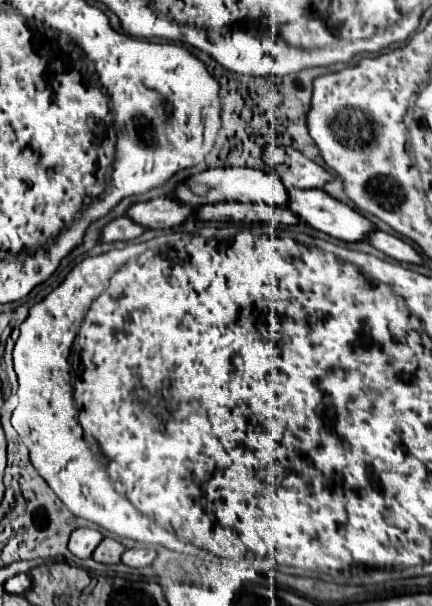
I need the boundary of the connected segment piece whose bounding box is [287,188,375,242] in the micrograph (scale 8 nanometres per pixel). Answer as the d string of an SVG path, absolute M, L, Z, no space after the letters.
M289 188L289 202L287 202L287 208L305 224L309 224L311 228L315 230L321 230L337 240L343 240L343 242L359 242L359 240L365 240L367 234L375 228L365 216L361 216L355 208L343 204L343 202L337 202L335 198L331 198L329 194L325 194L323 190L299 190L299 188Z

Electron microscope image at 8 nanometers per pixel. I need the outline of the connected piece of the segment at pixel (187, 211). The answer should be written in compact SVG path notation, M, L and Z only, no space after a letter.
M155 198L131 204L127 218L143 228L173 228L191 218L191 206L183 206L171 198Z

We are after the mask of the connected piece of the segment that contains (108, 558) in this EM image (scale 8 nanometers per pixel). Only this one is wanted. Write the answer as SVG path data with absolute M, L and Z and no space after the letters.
M103 538L91 558L97 562L103 562L103 564L117 564L117 562L121 562L123 552L125 552L125 546L121 542L111 540L111 538Z

